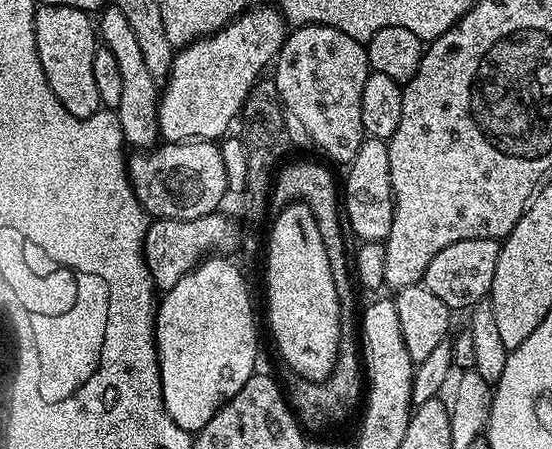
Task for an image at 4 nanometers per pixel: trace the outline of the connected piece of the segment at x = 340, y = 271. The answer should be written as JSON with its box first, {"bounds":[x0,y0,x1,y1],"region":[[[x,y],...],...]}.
{"bounds":[272,161,352,299],"region":[[[294,161],[291,165],[283,164],[277,170],[272,182],[272,201],[278,207],[289,205],[291,202],[302,202],[312,211],[316,221],[316,227],[320,227],[320,239],[324,243],[324,251],[328,251],[328,267],[332,267],[332,283],[336,283],[336,299],[342,297],[342,281],[352,280],[352,269],[348,264],[348,241],[343,236],[339,241],[330,241],[330,225],[344,225],[343,218],[340,216],[340,185],[334,182],[334,177],[318,161]]]}

